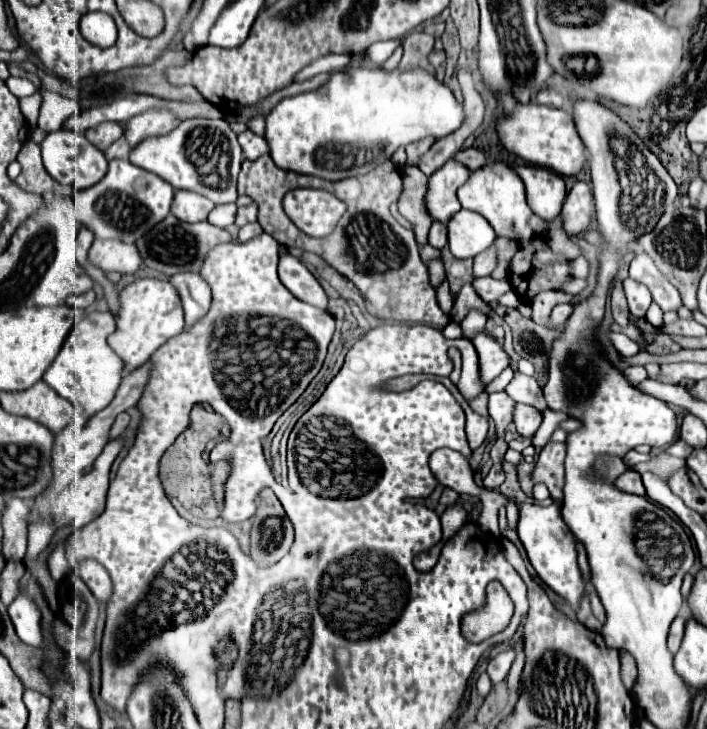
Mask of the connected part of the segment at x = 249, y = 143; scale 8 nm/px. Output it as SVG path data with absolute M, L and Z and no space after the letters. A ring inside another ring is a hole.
M252 131L240 133L240 135L238 135L238 141L240 141L240 147L242 147L242 151L244 151L244 159L254 161L256 157L268 153L268 143L266 143L266 139L254 135Z

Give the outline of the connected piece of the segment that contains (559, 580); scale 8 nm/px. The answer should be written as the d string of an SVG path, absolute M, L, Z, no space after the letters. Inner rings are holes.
M556 503L542 507L542 505L520 505L520 519L518 519L518 535L526 549L526 555L536 569L538 577L556 593L560 595L574 613L580 611L580 601L586 593L586 583L582 579L582 571L576 561L576 547L574 547L574 535L566 527L566 523L560 517L560 507Z

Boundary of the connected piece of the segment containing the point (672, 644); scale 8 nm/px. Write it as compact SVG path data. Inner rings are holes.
M684 609L684 611L674 619L674 623L672 623L672 627L670 627L670 635L668 635L668 651L670 651L672 655L676 655L678 649L680 649L680 641L682 641L682 633L684 633L684 623L686 623L688 615L690 615L690 613Z

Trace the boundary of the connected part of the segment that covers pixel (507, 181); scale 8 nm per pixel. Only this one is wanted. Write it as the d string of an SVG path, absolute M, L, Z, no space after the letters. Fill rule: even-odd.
M488 163L486 167L474 171L470 179L458 189L458 201L464 209L480 213L492 225L498 237L524 241L540 235L548 227L546 221L530 211L522 179L506 163Z

